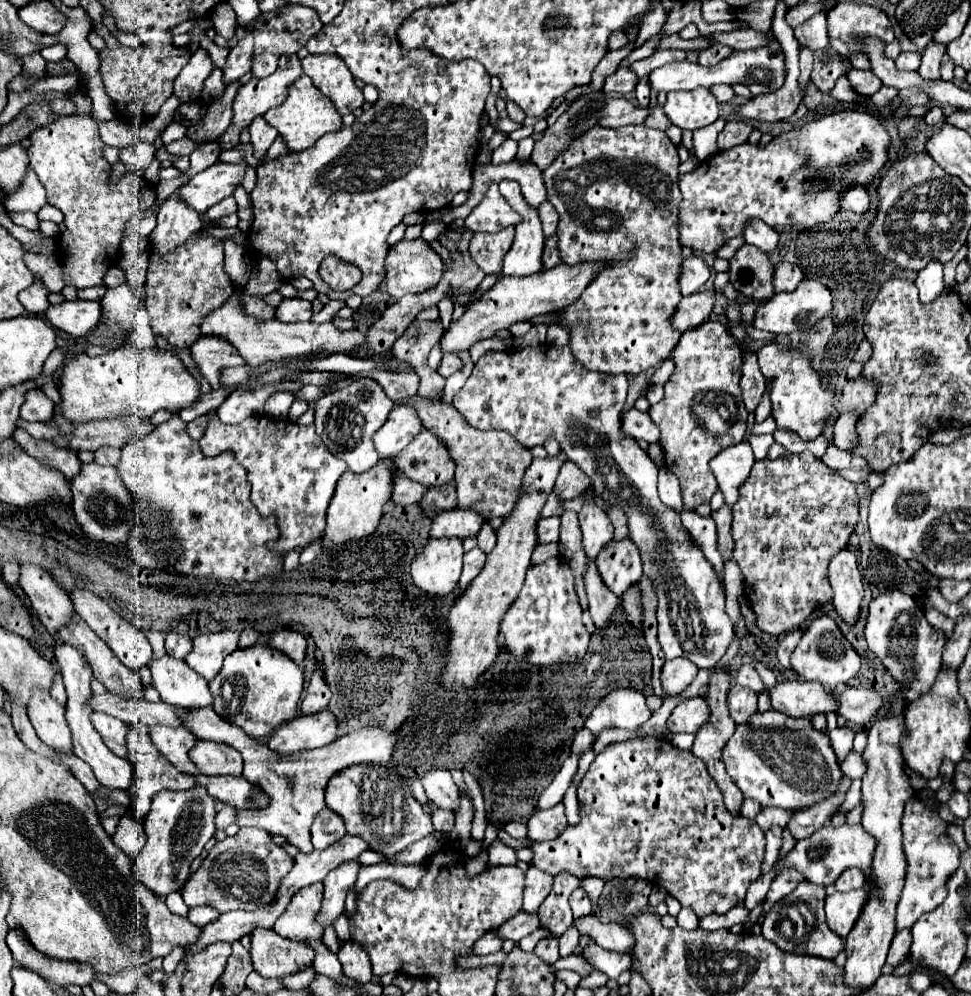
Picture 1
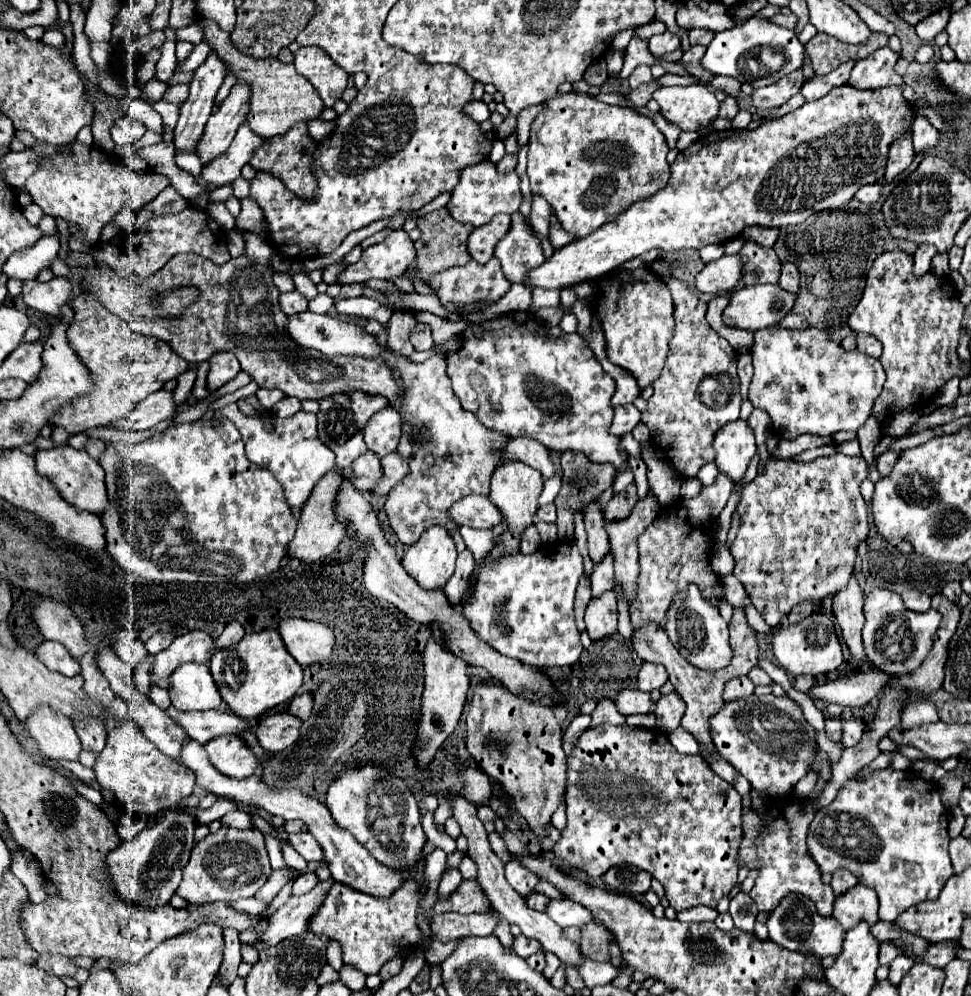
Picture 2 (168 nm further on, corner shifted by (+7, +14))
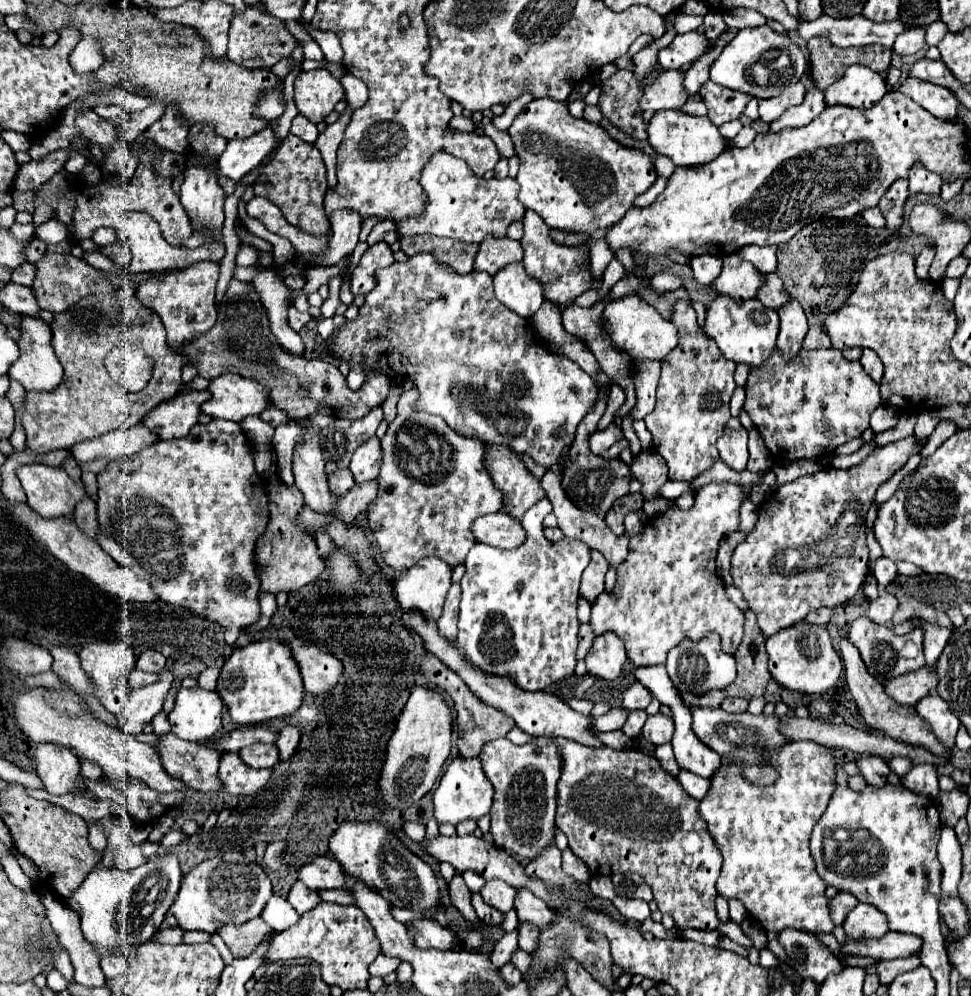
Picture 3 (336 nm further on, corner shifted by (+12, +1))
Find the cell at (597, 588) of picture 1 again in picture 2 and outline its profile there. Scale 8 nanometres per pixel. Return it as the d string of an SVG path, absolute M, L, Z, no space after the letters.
M613 591L593 597L585 609L585 625L591 639L601 639L617 631L617 599Z

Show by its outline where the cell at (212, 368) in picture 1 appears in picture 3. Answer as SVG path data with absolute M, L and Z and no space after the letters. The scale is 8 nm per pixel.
M238 374L214 378L208 390L212 398L202 404L202 412L212 418L242 422L246 416L260 416L270 406L270 390Z

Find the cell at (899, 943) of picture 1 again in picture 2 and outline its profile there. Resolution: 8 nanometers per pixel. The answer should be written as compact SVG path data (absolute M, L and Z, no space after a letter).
M883 941L881 943L881 951L879 951L879 963L881 965L891 963L897 955L901 955L901 949L893 941Z

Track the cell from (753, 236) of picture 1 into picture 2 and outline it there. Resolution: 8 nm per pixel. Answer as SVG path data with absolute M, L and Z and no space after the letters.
M753 225L753 227L745 229L741 237L743 237L743 239L753 239L753 241L759 241L761 245L771 247L771 245L775 243L777 235L779 235L779 229L767 229L767 227L757 227L757 225Z

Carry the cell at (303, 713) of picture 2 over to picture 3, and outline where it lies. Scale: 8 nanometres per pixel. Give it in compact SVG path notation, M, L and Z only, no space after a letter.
M286 726L286 728L280 732L276 746L278 746L278 756L280 756L282 762L284 762L284 760L290 760L290 756L296 752L298 742L300 742L300 732L298 732L298 728Z

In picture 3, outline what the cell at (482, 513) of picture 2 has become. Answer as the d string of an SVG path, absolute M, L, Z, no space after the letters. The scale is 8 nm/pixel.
M496 512L476 518L474 536L478 538L478 542L496 548L518 548L526 540L522 522L510 518L510 514L506 512Z

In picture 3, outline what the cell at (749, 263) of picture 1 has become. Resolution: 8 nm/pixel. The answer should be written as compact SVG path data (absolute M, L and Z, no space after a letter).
M766 274L766 286L762 286L762 290L758 292L758 300L762 300L766 308L778 310L790 300L790 296L784 290L782 280L776 274Z

